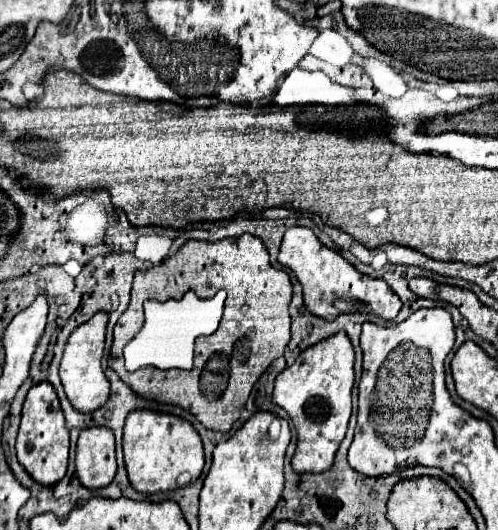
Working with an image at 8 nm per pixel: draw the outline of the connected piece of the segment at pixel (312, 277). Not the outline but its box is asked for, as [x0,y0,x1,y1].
[279,226,403,320]

